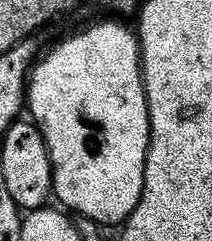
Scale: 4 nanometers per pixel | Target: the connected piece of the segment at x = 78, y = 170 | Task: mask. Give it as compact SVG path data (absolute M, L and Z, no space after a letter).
M114 17L106 18L110 19L102 19L99 23L94 23L91 27L86 27L83 31L78 31L75 35L70 35L67 39L60 40L46 56L43 54L41 58L35 62L30 72L30 78L26 88L26 103L28 104L28 115L30 111L29 118L40 129L40 133L46 142L46 148L50 154L52 181L54 182L54 189L52 192L53 198L55 200L58 198L59 201L57 200L57 202L61 204L67 212L73 213L75 216L91 219L103 225L109 225L109 223L121 225L125 223L126 218L132 213L132 209L136 209L136 205L140 201L142 182L144 181L146 150L150 144L150 122L148 121L146 94L144 93L144 85L142 84L142 57L138 50L137 34L135 34L131 28L129 31L129 29L122 24L125 22L119 21Z

